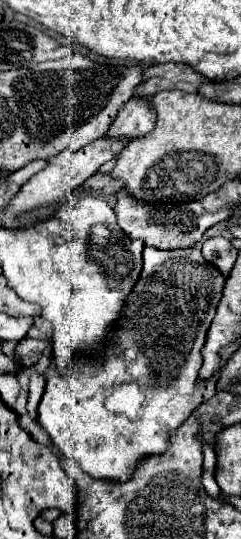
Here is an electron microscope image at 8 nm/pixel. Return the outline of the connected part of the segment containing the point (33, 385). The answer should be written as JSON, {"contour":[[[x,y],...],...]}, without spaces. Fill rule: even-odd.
{"contour":[[[33,372],[31,382],[29,382],[29,402],[27,402],[27,410],[33,420],[37,418],[37,404],[43,396],[43,390],[45,390],[45,378],[39,376],[37,372]]]}

